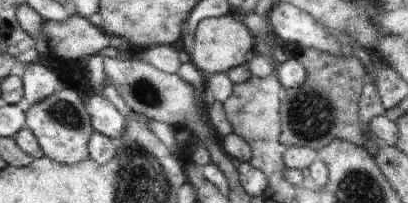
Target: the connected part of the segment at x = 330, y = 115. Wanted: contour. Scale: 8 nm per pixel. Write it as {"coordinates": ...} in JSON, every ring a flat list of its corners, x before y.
{"coordinates":[[312,48,303,50,297,60,306,68,308,77,300,87,286,89,285,98,281,100,281,147,309,147,318,151,337,139,363,147,357,102,367,82,365,65,356,56,345,61]]}

